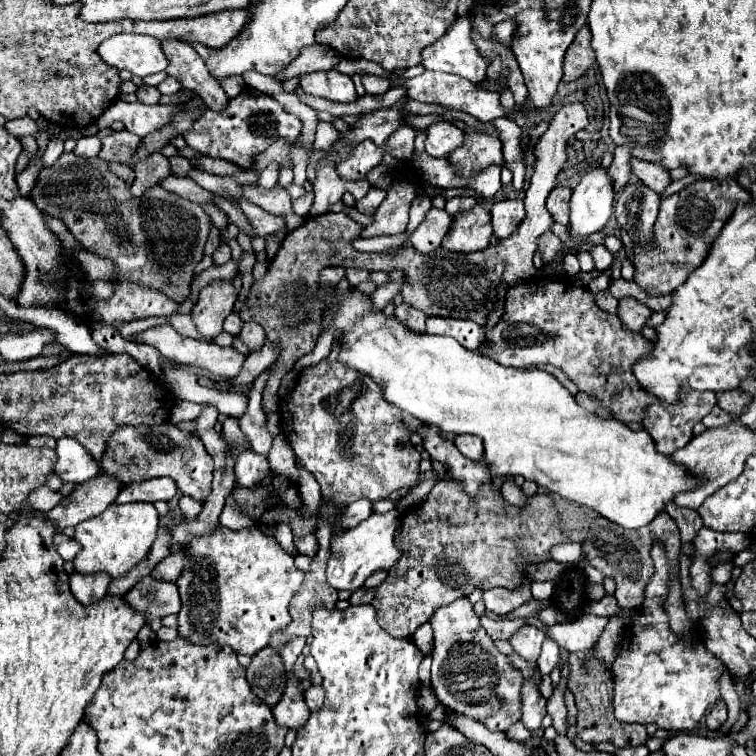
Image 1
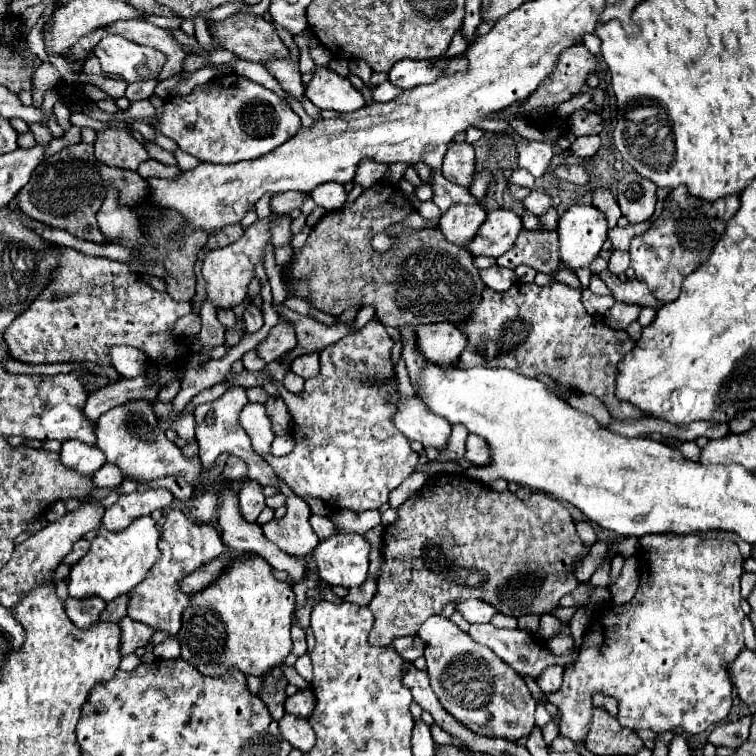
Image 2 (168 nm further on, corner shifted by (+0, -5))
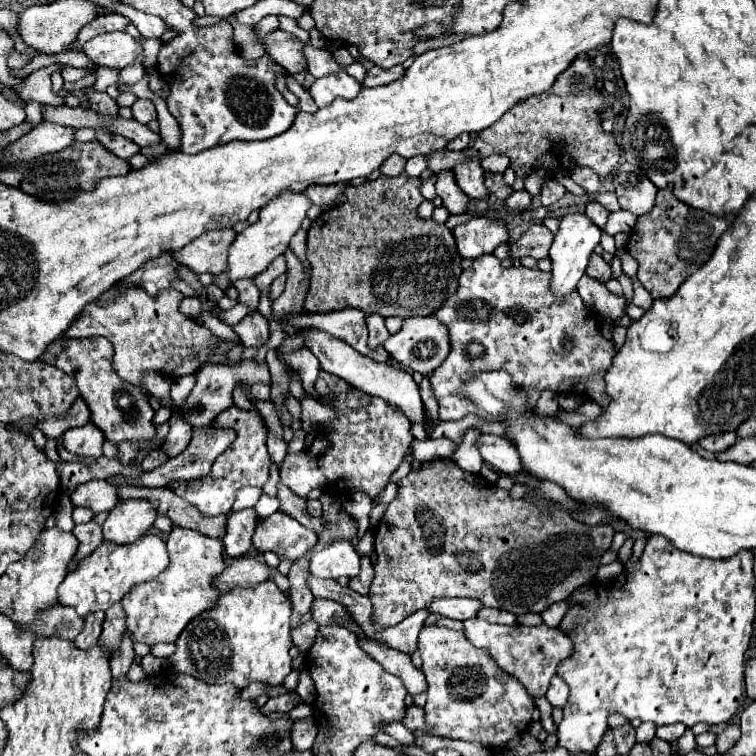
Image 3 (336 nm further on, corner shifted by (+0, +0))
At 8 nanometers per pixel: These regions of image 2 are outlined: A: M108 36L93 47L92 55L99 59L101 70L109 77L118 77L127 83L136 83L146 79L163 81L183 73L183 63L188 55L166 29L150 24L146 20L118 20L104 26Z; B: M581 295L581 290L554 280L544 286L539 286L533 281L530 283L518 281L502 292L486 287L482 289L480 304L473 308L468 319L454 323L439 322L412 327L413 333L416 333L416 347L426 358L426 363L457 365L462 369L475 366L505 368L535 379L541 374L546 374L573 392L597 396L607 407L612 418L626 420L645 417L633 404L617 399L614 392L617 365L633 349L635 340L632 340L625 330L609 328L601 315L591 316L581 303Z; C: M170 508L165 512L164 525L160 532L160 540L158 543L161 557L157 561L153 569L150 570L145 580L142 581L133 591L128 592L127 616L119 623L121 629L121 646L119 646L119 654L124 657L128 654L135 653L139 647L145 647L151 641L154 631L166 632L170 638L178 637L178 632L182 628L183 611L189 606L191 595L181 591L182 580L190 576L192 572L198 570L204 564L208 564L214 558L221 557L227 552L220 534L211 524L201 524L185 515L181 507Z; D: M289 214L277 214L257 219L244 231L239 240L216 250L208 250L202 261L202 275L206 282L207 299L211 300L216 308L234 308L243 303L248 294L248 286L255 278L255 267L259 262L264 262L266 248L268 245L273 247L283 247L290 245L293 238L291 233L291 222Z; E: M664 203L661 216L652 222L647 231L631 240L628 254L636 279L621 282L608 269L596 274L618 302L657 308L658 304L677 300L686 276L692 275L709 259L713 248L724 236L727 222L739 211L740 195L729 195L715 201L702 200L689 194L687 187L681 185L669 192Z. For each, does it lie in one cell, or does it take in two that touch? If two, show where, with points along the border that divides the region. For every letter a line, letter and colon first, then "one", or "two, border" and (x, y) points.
A: two, border (109, 35), (122, 35), (131, 41), (159, 49), (166, 60), (159, 70), (158, 78)
B: two, border (454, 323), (464, 335), (466, 341), (466, 344), (460, 351), (456, 364)
C: two, border (127, 616), (149, 625), (154, 630)
D: two, border (288, 217), (280, 217), (271, 225), (271, 243)
E: two, border (635, 279), (639, 279), (648, 288), (657, 304)

